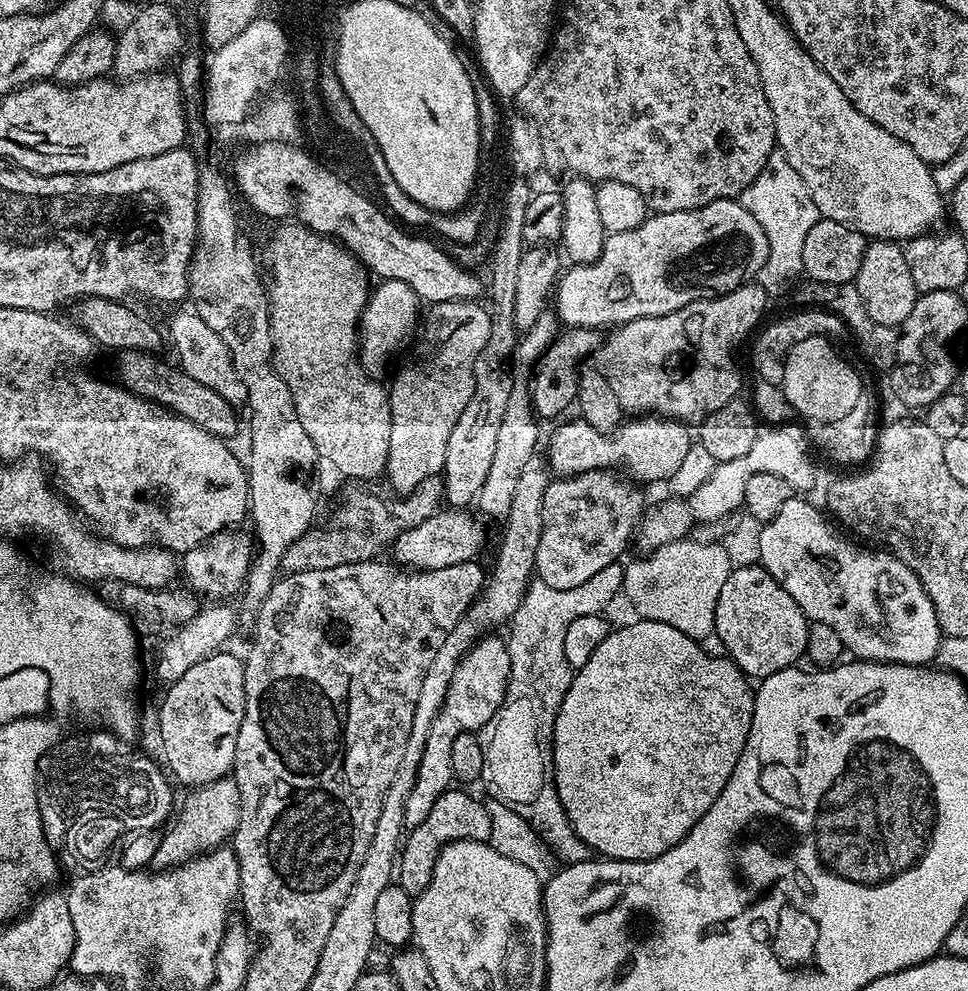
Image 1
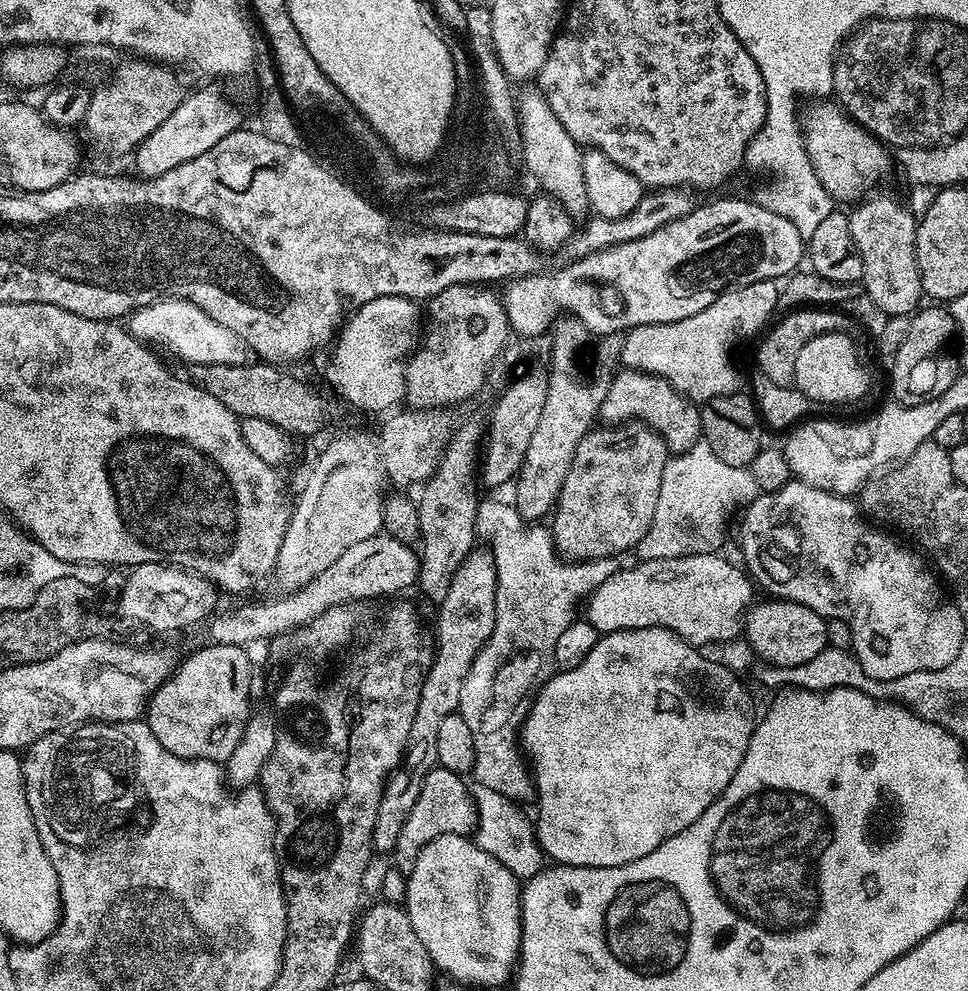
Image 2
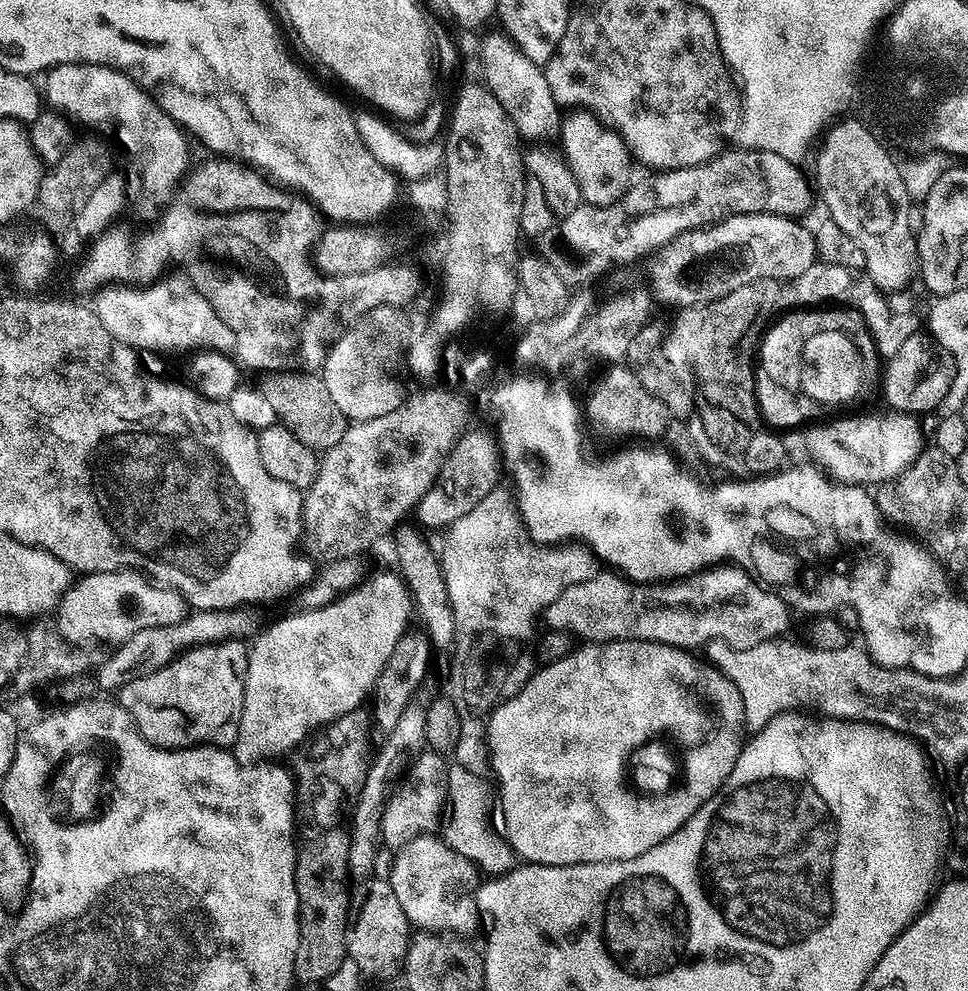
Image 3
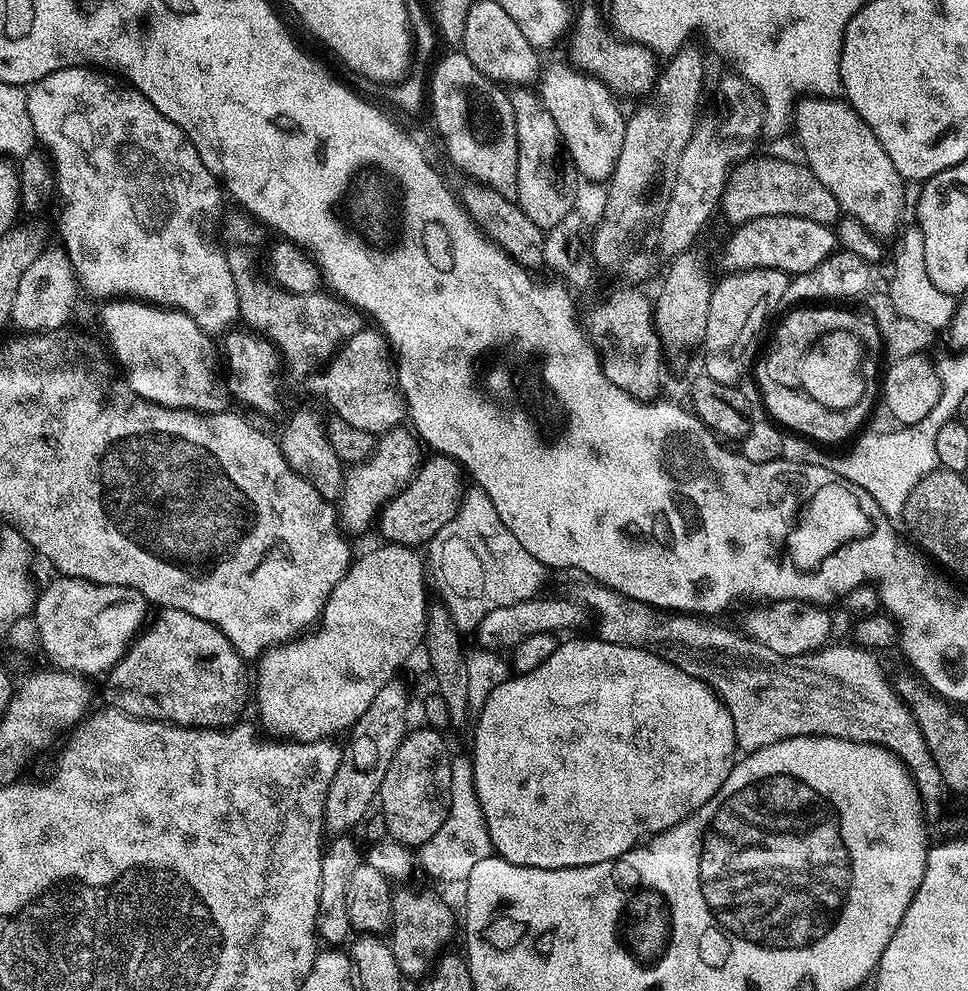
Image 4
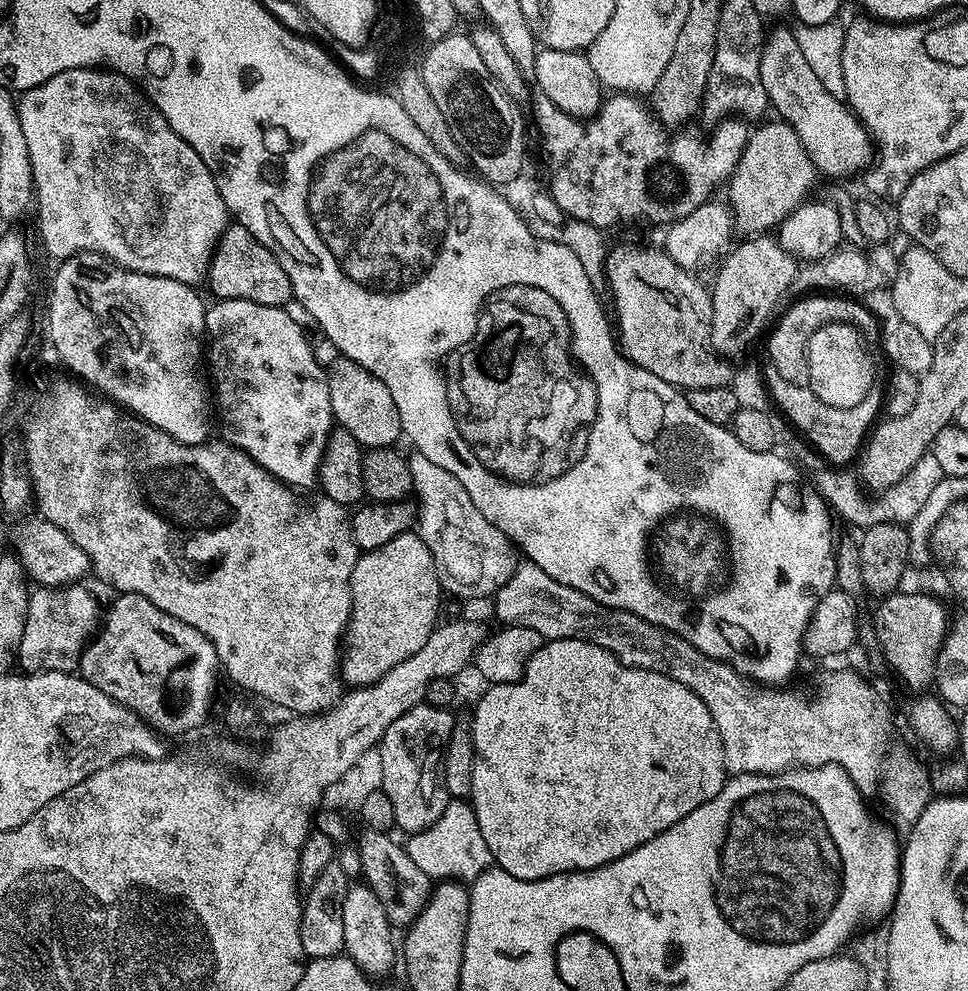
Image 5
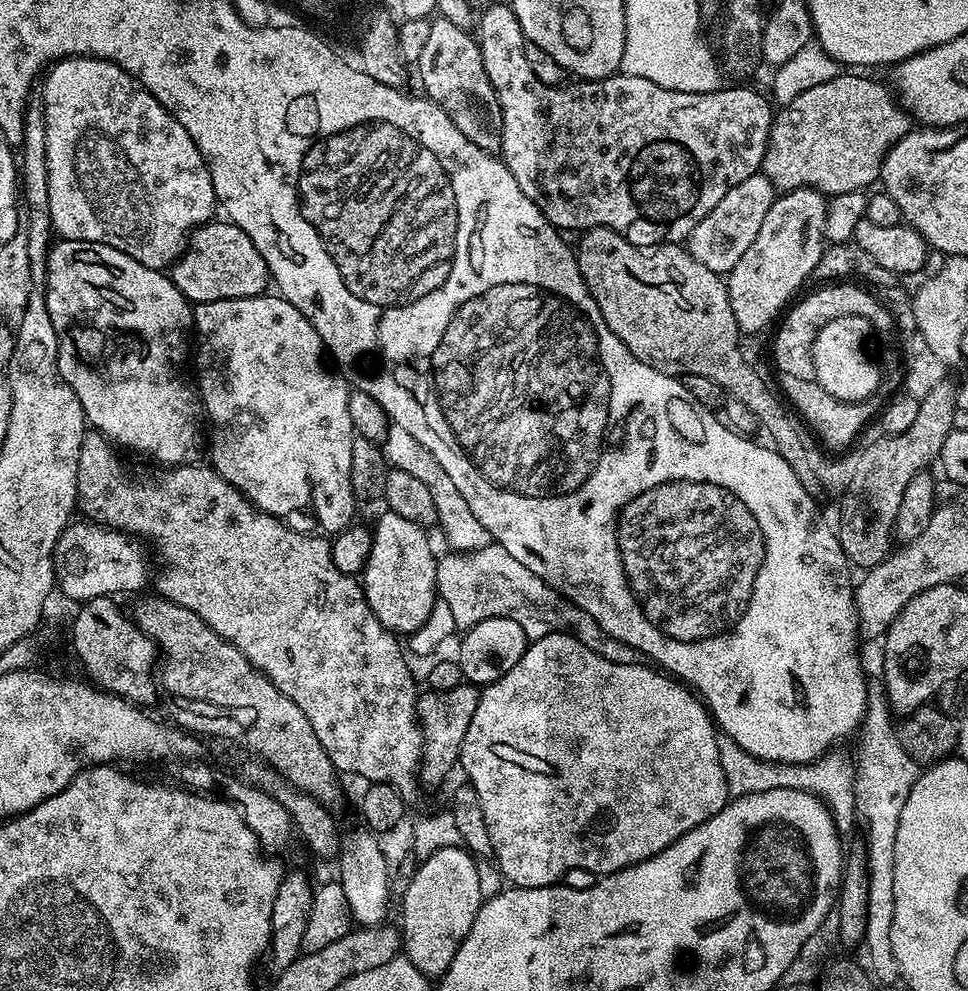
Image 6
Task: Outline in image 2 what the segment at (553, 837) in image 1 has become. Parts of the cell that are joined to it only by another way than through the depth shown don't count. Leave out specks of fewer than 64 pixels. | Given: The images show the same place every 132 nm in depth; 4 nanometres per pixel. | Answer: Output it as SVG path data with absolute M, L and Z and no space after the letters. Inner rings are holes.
M485 498L479 501L476 534L481 541L484 539L489 544L485 545L490 549L496 567L495 622L490 638L475 656L462 684L457 711L465 719L470 734L473 735L476 757L471 775L475 783L500 791L515 802L523 802L527 796L529 799L534 792L534 781L522 759L518 737L539 691L555 673L554 649L558 634L562 634L562 630L566 630L566 626L572 623L572 611L575 610L576 603L579 600L580 603L587 601L593 590L618 570L617 561L612 558L579 562L565 560L556 551L556 542L551 531L547 527L540 527L544 526L530 526L529 521L522 519L515 503L503 504L500 500Z

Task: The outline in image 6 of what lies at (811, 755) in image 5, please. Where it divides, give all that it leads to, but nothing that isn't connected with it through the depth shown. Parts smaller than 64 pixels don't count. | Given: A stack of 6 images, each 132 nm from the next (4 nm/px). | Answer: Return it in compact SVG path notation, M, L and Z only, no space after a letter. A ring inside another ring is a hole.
M489 542L485 548L473 552L449 551L447 555L441 555L436 561L436 591L439 599L450 606L457 629L473 628L486 618L514 618L514 622L518 622L518 626L522 626L528 635L529 641L546 634L564 632L610 662L637 663L638 653L629 644L618 642L613 636L605 636L590 614L565 600L542 578L530 574L522 562L506 554L501 544ZM723 734L717 735L718 758L722 762L722 774L726 774L729 797L735 798L750 793L765 793L766 790L796 789L820 797L831 810L832 821L841 837L853 830L858 822L855 794L855 767L848 757L842 758L834 751L809 764L774 764L746 755L742 748Z

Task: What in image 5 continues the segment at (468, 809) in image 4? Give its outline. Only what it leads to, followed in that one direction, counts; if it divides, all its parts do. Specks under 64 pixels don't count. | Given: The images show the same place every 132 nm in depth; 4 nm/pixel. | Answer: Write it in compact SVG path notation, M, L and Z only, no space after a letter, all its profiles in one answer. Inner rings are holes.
M451 799L434 826L411 833L404 845L414 866L421 868L433 880L455 879L471 882L488 871L494 862L490 848L486 845L482 832L478 830L476 812L463 799Z

